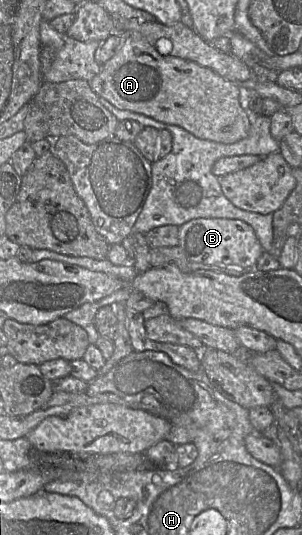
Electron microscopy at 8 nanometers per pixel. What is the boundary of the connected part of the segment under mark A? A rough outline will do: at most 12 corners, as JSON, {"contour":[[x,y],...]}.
{"contour":[[138,34],[90,82],[116,108],[233,144],[240,87]]}

